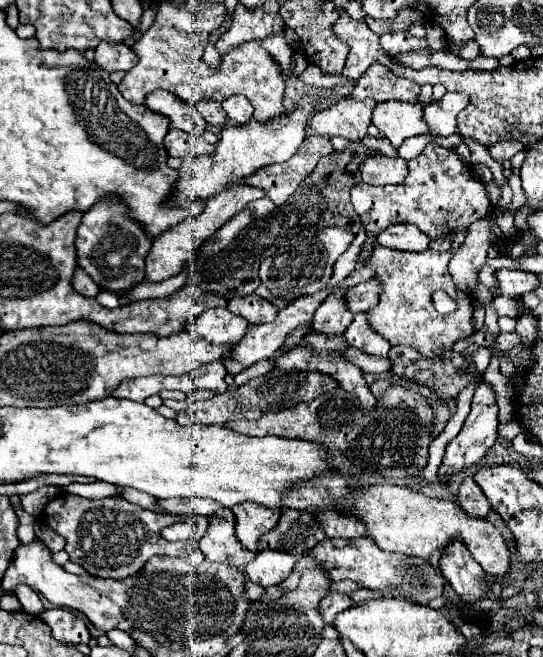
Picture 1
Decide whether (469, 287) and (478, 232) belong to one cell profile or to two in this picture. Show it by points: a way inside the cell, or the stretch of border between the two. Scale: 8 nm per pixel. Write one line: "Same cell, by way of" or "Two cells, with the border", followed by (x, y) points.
Same cell, by way of (465, 273)

